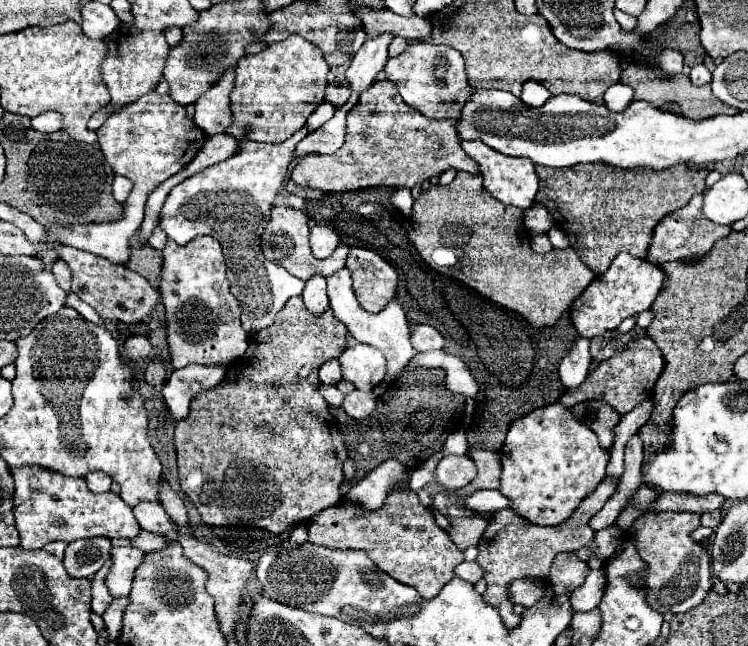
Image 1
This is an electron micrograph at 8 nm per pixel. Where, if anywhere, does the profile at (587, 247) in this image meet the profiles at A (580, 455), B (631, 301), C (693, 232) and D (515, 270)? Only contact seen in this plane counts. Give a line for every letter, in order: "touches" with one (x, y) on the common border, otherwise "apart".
A: apart
B: touches (616, 257)
C: touches (666, 215)
D: touches (582, 260)

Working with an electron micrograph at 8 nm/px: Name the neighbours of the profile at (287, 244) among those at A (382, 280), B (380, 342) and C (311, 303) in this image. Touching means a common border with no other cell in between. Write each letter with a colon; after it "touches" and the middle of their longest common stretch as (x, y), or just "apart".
A: touches (347, 256)
B: touches (336, 271)
C: touches (315, 276)

